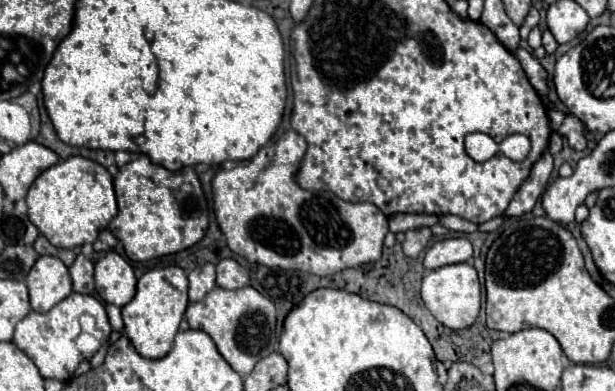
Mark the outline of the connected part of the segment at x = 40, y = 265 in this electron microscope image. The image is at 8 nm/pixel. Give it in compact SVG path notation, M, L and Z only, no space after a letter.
M38 257L26 277L32 311L50 311L72 293L68 267L56 257Z

